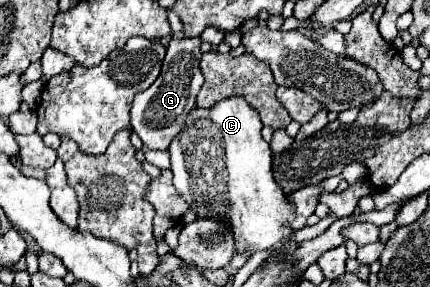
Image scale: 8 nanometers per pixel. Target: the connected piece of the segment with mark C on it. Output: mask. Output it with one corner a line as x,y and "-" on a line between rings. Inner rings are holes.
233,94
225,100
219,100
209,110
193,108
193,112
185,118
183,130
173,138
173,144
169,146
175,188
181,192
183,200
199,214
199,218
223,220
233,226
239,254
267,250
273,244
281,244
293,232
285,226
289,220
293,220
293,204
287,202
287,196
273,178
271,148
263,140
261,128
263,124
257,116
257,110
251,108
243,96

